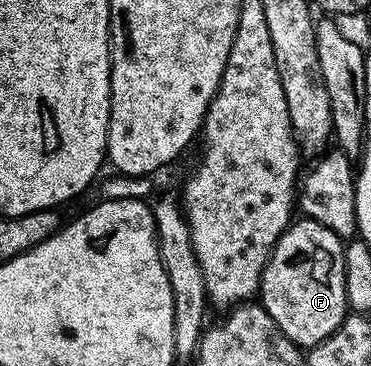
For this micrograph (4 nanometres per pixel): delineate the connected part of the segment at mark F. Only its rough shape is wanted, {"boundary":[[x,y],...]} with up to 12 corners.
{"boundary":[[298,218],[260,303],[303,350],[346,321],[343,237]]}

